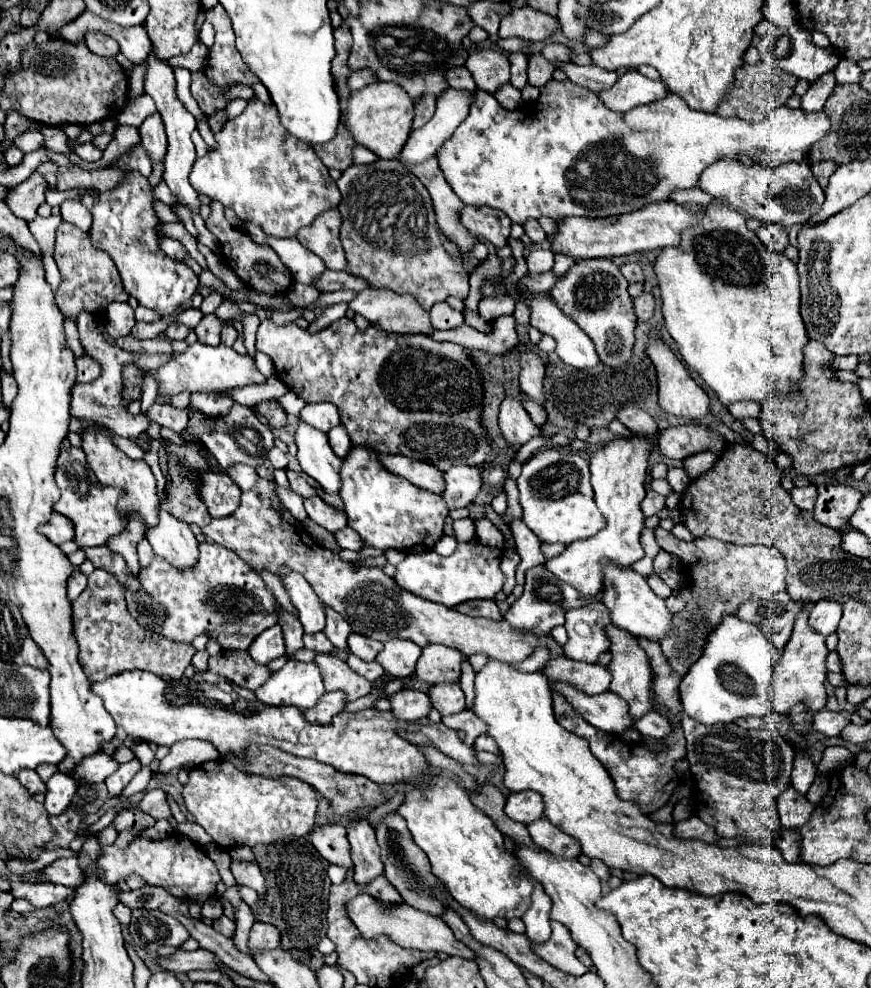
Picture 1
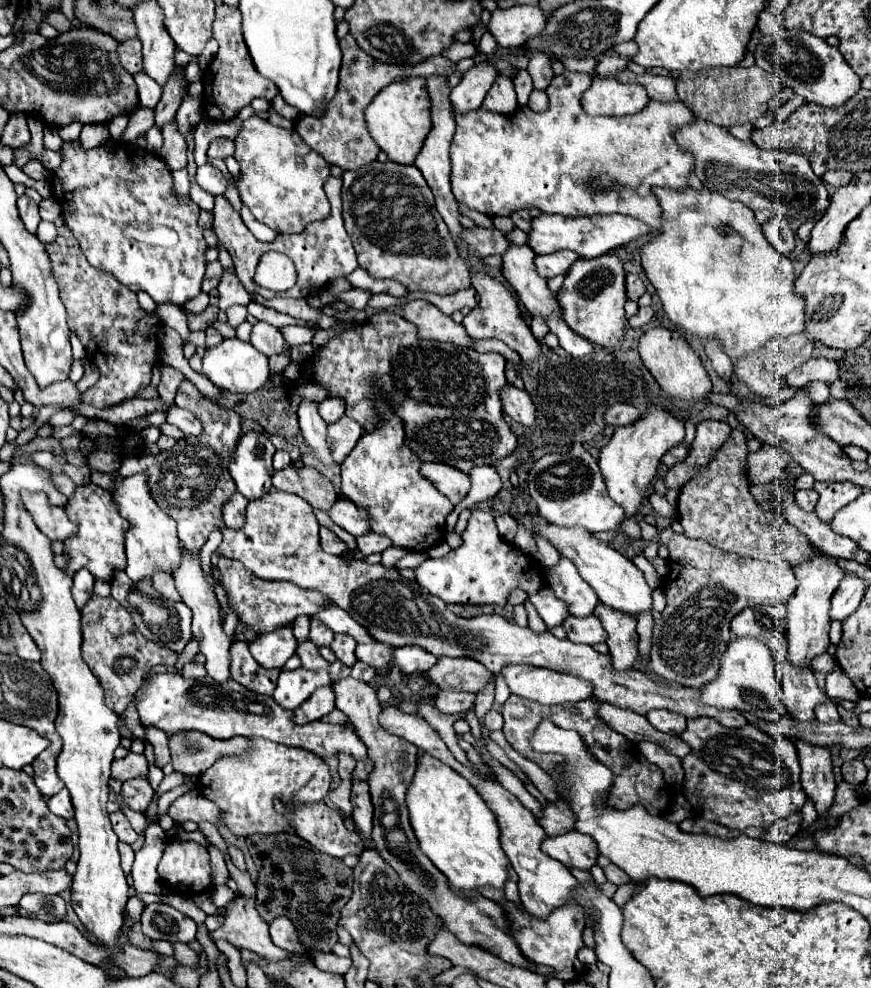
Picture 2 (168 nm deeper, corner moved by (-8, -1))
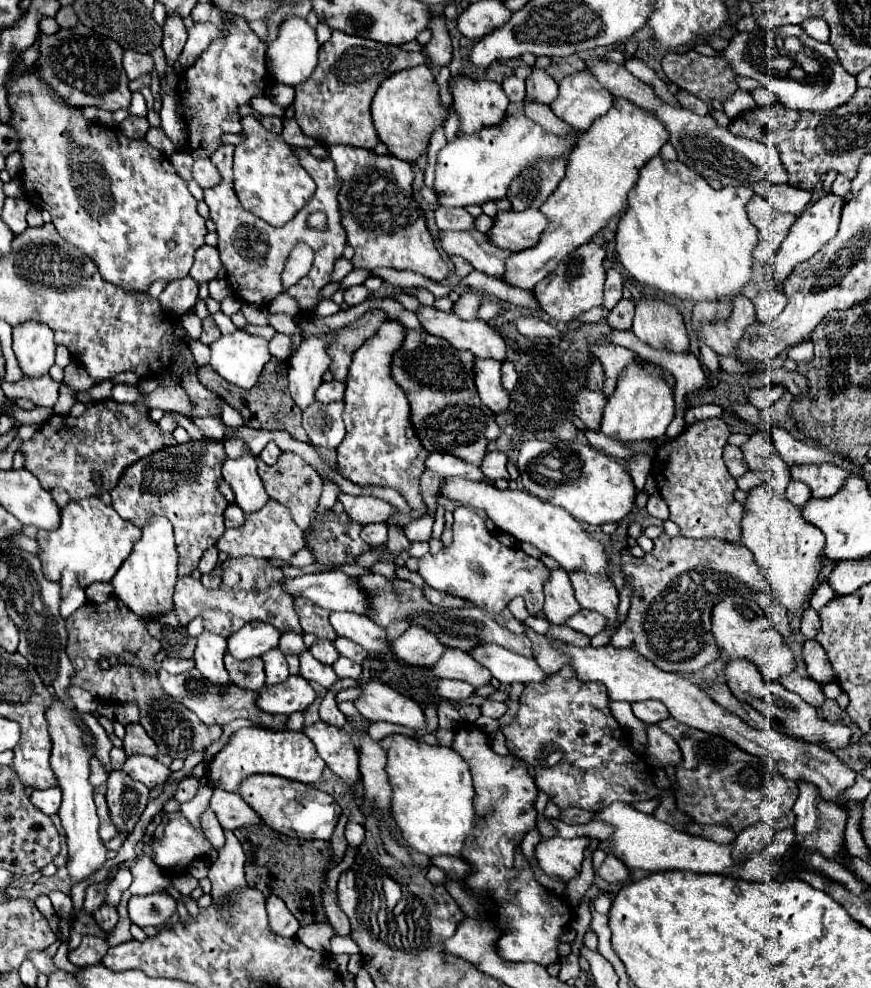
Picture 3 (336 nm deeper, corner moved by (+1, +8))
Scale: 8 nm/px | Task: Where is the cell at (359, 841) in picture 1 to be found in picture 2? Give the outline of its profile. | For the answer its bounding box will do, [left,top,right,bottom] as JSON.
[351,781,373,839]

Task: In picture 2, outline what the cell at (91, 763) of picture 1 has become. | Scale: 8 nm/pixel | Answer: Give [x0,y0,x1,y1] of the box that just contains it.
[111,753,149,781]

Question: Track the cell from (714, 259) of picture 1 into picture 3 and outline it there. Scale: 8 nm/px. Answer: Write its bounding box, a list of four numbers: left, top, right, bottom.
[616,156,758,304]

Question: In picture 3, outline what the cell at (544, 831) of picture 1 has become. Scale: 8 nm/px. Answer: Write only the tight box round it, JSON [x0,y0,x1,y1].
[536,836,594,882]

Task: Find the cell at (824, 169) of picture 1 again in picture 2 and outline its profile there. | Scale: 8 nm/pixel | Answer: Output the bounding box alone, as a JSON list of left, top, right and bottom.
[823,171,853,187]

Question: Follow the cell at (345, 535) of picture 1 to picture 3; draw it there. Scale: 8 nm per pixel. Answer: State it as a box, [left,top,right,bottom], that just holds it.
[362,524,386,548]

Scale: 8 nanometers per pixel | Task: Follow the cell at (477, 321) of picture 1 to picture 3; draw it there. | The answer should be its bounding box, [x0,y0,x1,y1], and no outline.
[328,146,450,282]

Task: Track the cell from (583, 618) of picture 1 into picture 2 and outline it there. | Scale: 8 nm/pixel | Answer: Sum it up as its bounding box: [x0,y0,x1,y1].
[563,615,607,645]

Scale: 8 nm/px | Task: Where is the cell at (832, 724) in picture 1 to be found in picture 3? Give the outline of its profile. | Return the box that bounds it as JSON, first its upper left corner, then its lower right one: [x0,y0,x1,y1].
[780,672,826,710]

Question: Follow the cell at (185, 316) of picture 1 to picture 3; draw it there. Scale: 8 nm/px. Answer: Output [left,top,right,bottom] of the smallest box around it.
[213,310,237,335]

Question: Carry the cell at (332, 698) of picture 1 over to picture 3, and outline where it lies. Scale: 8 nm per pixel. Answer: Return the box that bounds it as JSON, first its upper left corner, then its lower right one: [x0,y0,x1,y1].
[258,676,316,714]

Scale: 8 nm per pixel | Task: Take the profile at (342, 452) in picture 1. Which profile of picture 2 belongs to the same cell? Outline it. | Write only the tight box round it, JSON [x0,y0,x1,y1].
[327,415,363,465]

